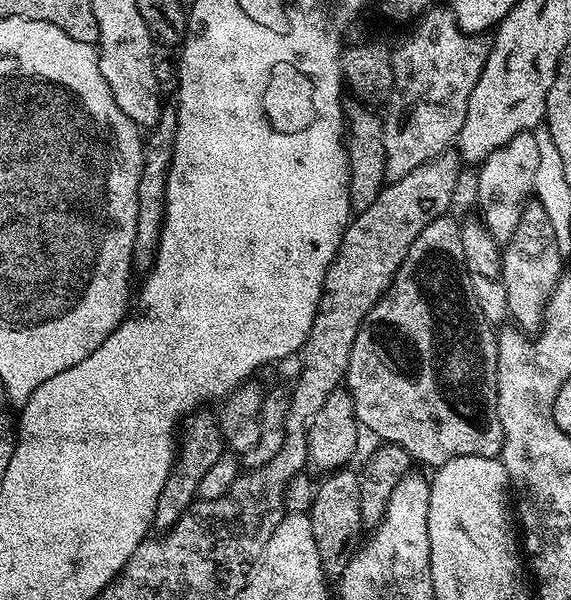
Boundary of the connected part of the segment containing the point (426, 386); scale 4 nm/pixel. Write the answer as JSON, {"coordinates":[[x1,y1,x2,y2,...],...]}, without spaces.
{"coordinates":[[445,215,434,219,414,239,406,259,398,267,398,271,388,284,388,290,380,297,380,302,366,315,362,327,352,344,352,354,346,374,346,388,354,399,356,420,360,424,370,427,379,435,381,442,397,445,409,453,411,460,424,465,439,467,446,462,458,459,459,456,486,456,499,458,504,451,504,431,502,419,498,415,498,375,492,377,492,365,498,367,498,359,492,361,492,341,497,338,497,330,482,315,482,307,478,307,478,299,474,297,474,287,470,287,470,275,466,271,466,259,462,255,461,222,455,221,452,215]]}

